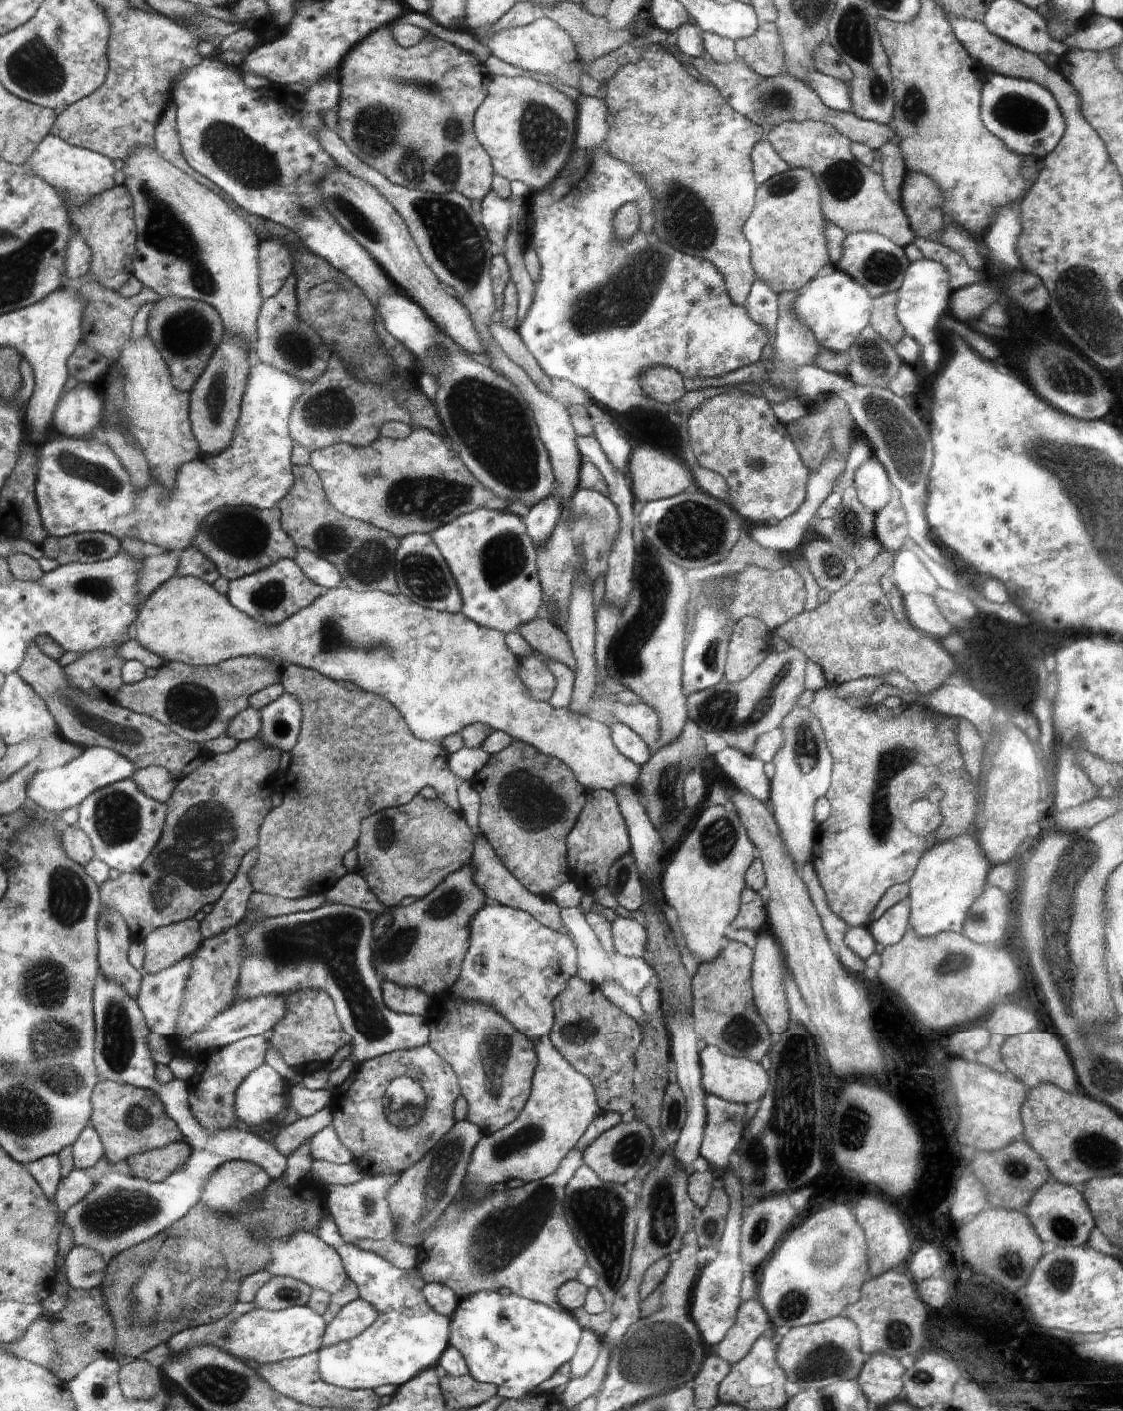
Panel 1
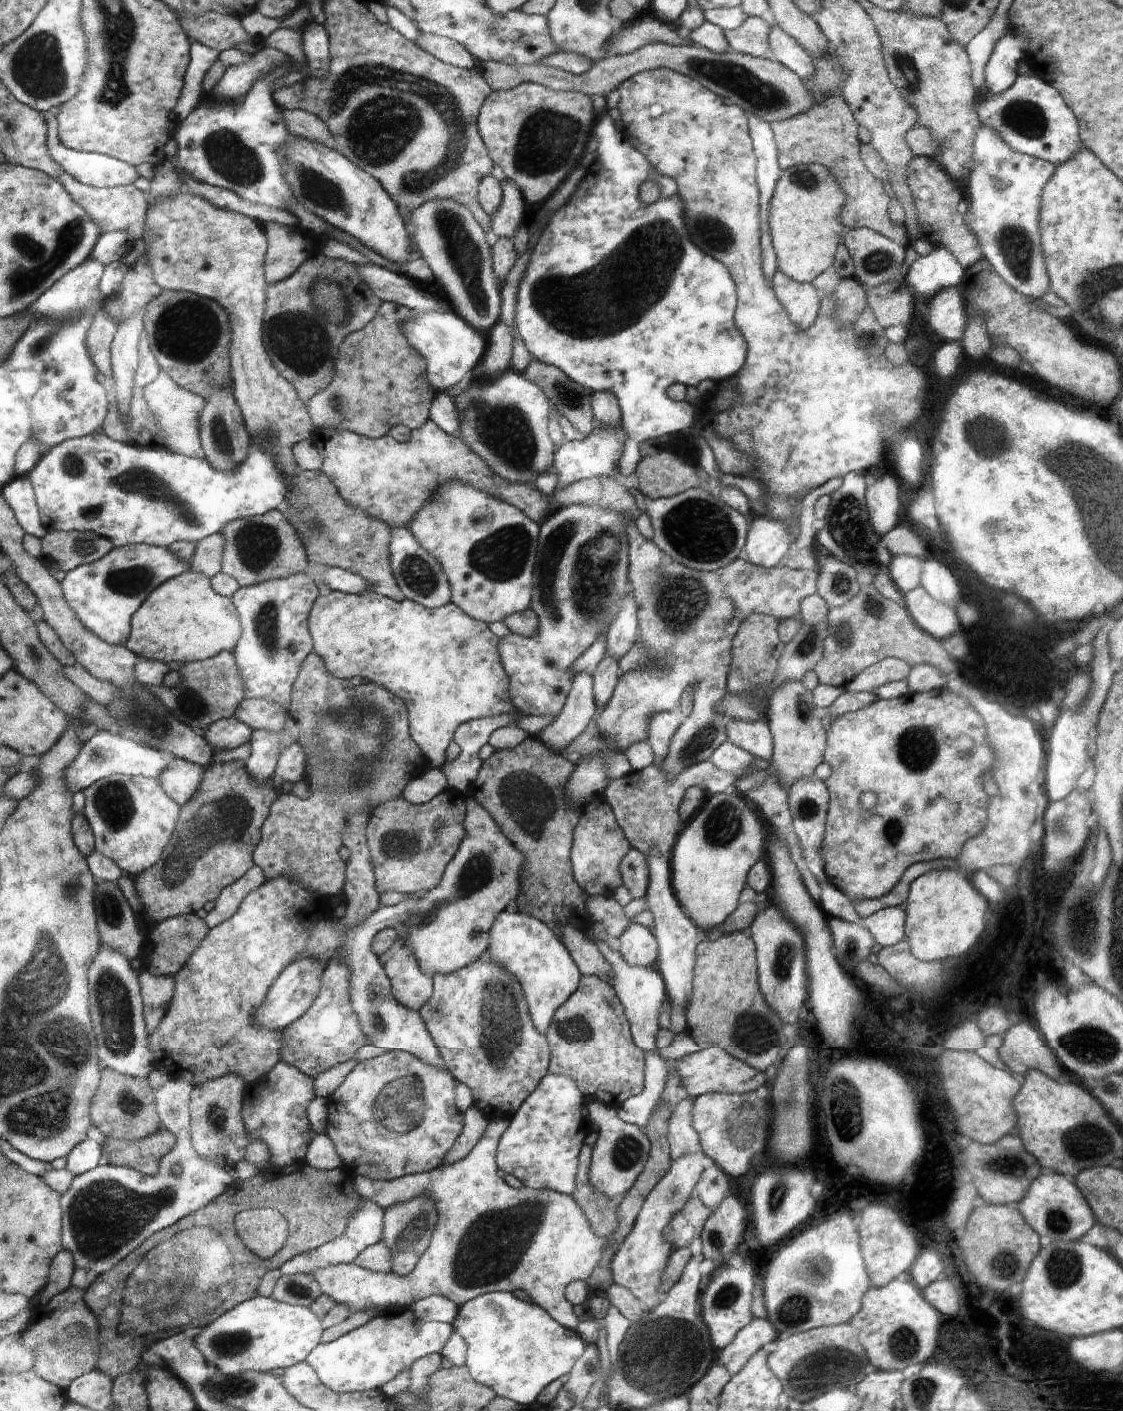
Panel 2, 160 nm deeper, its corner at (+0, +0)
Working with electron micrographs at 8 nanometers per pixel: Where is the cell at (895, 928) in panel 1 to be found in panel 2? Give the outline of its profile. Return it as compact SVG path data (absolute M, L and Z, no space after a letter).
M903 906L886 907L864 917L860 923L876 937L880 946L889 947L905 938L906 919Z

